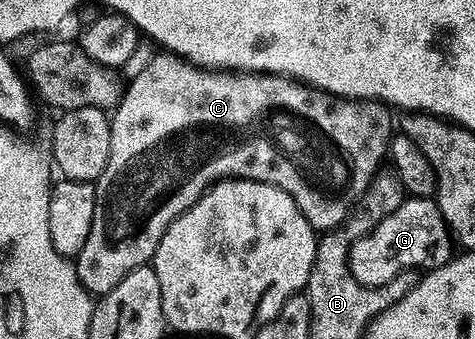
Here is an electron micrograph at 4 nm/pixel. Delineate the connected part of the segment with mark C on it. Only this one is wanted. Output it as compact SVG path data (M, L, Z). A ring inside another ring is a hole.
M172 54L160 55L155 57L154 60L147 61L145 68L139 69L134 74L133 81L130 84L128 81L124 85L121 99L118 100L117 107L112 109L111 112L109 122L111 126L111 154L107 158L107 166L103 170L103 174L95 181L95 187L97 189L98 205L105 206L105 204L110 203L109 208L113 212L105 213L105 210L98 210L91 222L90 241L87 245L88 250L81 252L75 257L78 278L85 285L85 289L97 298L111 291L132 268L148 265L152 261L155 250L159 246L159 242L163 238L163 234L170 222L181 212L187 211L205 193L206 188L210 184L215 184L219 180L240 178L242 180L258 180L264 184L273 184L279 190L291 194L295 206L299 206L303 218L307 218L307 222L314 230L332 230L342 227L345 219L349 217L349 213L354 211L355 205L364 197L374 176L378 175L380 168L377 167L380 166L381 159L383 161L386 159L389 142L395 132L395 120L389 117L391 115L390 109L376 100L346 100L333 95L332 92L323 92L320 88L290 80L287 76L274 76L260 72L206 70ZM145 176L157 176L154 178L149 192L145 189ZM100 248L105 251L102 256L97 253ZM100 260L106 264L105 272L101 272L100 266L97 265Z

